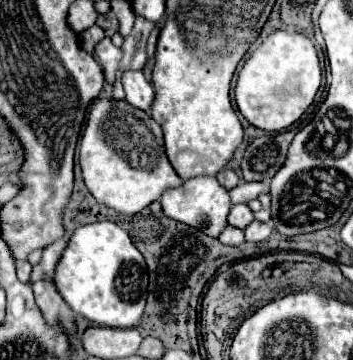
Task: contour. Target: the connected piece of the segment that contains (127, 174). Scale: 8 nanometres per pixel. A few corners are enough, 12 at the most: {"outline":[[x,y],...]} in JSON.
{"outline":[[125,99],[89,109],[85,187],[135,215],[183,179],[163,133]]}

